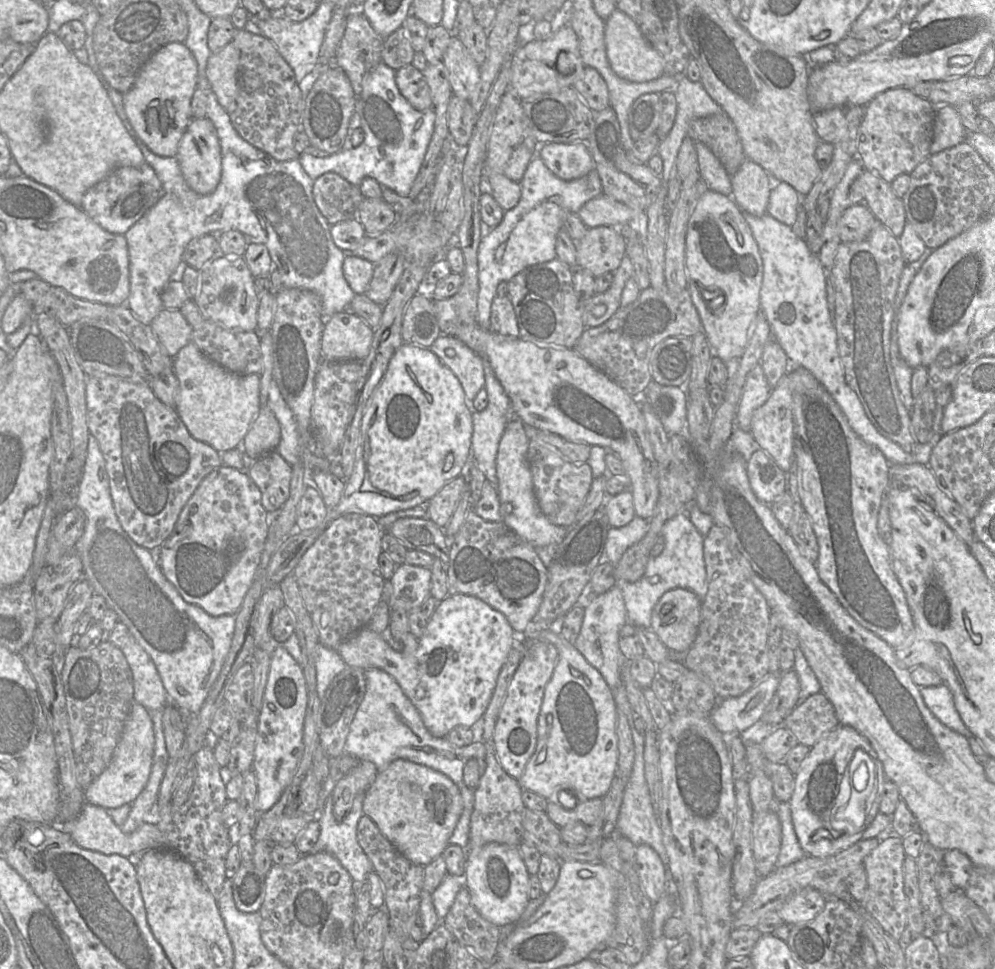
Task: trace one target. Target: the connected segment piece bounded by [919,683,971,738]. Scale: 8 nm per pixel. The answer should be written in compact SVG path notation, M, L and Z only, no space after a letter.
M946 684L919 687L919 691L927 708L942 724L967 738L971 736L956 710L953 694Z

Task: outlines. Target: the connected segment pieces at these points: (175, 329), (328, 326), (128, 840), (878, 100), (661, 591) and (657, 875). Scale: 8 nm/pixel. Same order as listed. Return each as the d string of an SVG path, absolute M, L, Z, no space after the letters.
M162 309L149 326L171 358L191 342L193 329L179 310Z
M345 310L326 320L321 353L325 361L361 361L370 351L374 330L359 316Z
M84 803L83 808L74 821L66 823L55 823L55 828L68 832L71 838L81 848L103 853L105 855L118 854L124 857L131 855L139 856L150 849L162 849L162 833L156 824L143 823L132 833L123 833L107 813L106 809L100 806Z
M905 87L888 89L874 97L865 107L858 132L857 157L864 169L890 184L901 174L911 174L930 155L936 108Z
M679 513L669 519L662 527L661 535L665 540L664 550L657 557L649 557L644 575L634 583L625 580L617 581L624 598L628 623L646 629L651 628L654 606L667 591L674 588L690 590L702 603L708 591L703 556L704 537L687 517L687 513Z
M646 844L636 846L639 877L648 898L656 903L666 892L665 868L657 852Z

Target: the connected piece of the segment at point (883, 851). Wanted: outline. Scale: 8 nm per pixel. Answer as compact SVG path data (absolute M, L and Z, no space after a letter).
M885 833L884 837L864 859L863 866L867 876L867 888L863 899L860 902L861 906L866 909L882 926L885 932L894 940L899 941L904 929L907 926L907 899L904 893L904 876L903 863L906 854L902 844L902 838L894 833Z

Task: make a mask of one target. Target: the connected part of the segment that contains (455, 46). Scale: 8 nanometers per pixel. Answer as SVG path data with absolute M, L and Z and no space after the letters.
M453 35L442 62L448 70L452 93L476 106L477 88L480 84L480 66L470 56L460 39Z

